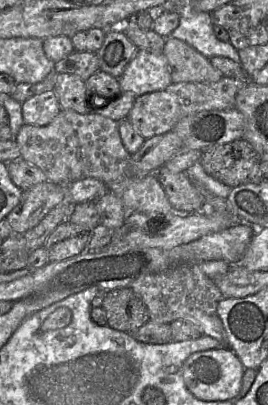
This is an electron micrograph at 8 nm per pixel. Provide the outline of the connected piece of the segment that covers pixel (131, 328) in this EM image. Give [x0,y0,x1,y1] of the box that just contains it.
[101,287,150,333]

